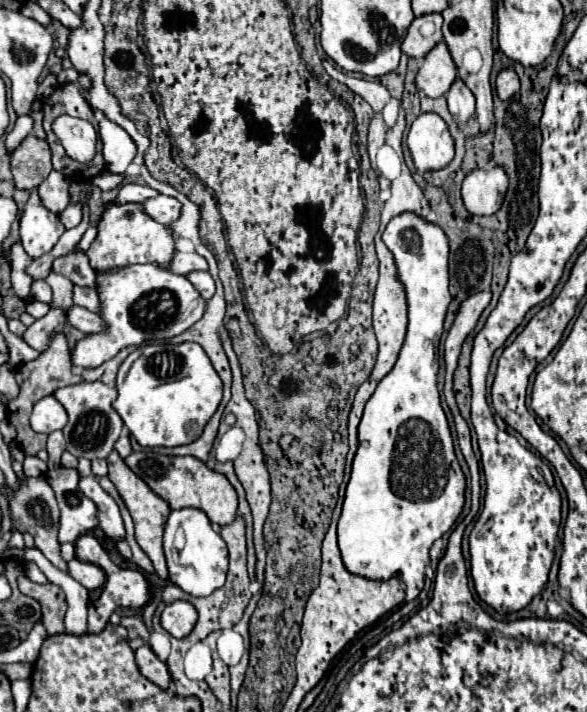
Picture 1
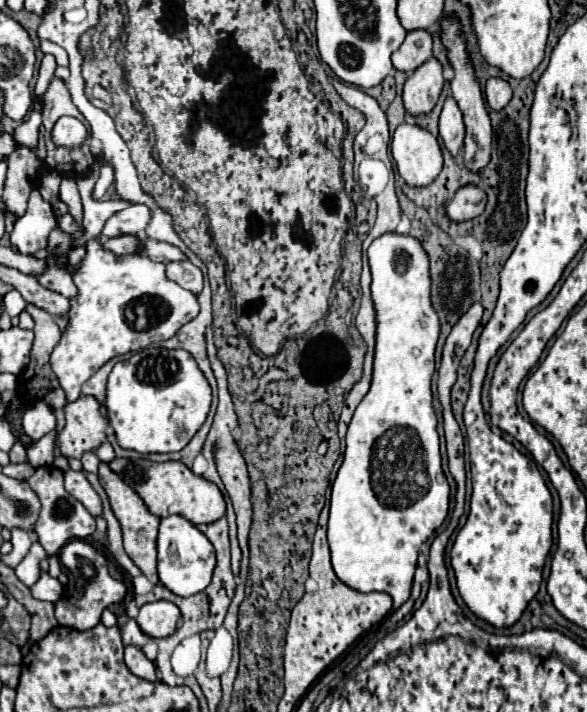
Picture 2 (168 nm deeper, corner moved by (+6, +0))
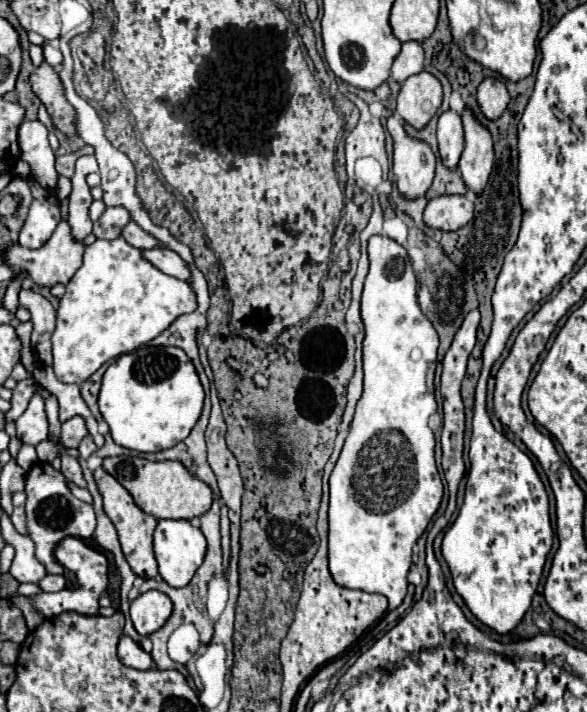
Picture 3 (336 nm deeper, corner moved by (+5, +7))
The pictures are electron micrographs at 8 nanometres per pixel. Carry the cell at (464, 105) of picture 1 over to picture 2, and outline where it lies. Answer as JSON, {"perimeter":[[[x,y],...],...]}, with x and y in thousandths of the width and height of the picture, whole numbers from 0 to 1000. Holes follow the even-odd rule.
{"perimeter":[[[768,135],[758,140],[758,149],[748,163],[748,191],[755,194],[755,202],[768,213],[768,219],[779,219],[789,205],[792,177],[789,160],[782,157],[782,149],[775,146],[775,140],[768,140]]]}

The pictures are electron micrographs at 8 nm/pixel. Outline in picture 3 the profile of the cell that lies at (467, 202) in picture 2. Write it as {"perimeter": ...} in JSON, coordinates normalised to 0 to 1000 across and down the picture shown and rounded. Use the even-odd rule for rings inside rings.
{"perimeter":[[[753,274],[729,285],[722,296],[722,310],[733,319],[756,324],[777,324],[790,319],[807,299],[807,282],[794,274]]]}

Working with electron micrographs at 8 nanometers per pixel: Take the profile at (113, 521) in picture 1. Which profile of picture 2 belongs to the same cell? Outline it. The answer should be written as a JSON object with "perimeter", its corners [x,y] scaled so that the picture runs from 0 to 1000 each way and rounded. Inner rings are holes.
{"perimeter":[[[114,660],[111,663],[111,688],[121,697],[128,697],[158,725],[172,722],[172,702],[165,697],[165,691],[155,685],[152,674],[145,671],[145,663]]]}

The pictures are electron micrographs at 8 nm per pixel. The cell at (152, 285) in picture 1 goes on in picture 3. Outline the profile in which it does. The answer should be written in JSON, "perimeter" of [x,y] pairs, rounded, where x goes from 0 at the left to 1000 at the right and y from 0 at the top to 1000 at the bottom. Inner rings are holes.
{"perimeter":[[[198,333],[191,338],[164,336],[143,353],[143,369],[126,383],[119,397],[112,400],[112,412],[102,420],[99,431],[99,454],[89,471],[89,496],[92,496],[92,524],[106,538],[143,538],[164,518],[170,518],[181,507],[204,501],[235,490],[239,485],[269,473],[279,462],[286,462],[307,442],[330,440],[337,431],[334,412],[327,412],[324,397],[307,395],[300,389],[286,389],[273,378],[266,378],[256,367],[245,367],[239,350],[218,344],[211,333]]]}

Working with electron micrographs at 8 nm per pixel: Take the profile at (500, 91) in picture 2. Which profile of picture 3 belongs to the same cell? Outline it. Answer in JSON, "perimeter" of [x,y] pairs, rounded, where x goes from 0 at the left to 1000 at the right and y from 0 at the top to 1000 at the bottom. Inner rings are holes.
{"perimeter":[[[828,108],[814,122],[814,145],[818,145],[818,156],[831,167],[848,167],[862,153],[862,147],[869,145],[869,131],[859,114],[845,108]]]}

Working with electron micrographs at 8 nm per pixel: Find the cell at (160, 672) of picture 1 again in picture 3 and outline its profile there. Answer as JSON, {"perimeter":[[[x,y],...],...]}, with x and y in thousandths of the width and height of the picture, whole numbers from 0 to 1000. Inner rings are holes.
{"perimeter":[[[208,892],[208,895],[204,895],[201,923],[204,923],[204,928],[208,928],[215,937],[239,940],[239,942],[252,942],[252,940],[259,940],[259,934],[262,934],[256,917],[249,917],[249,914],[245,914],[232,900],[225,900],[218,892]]]}

